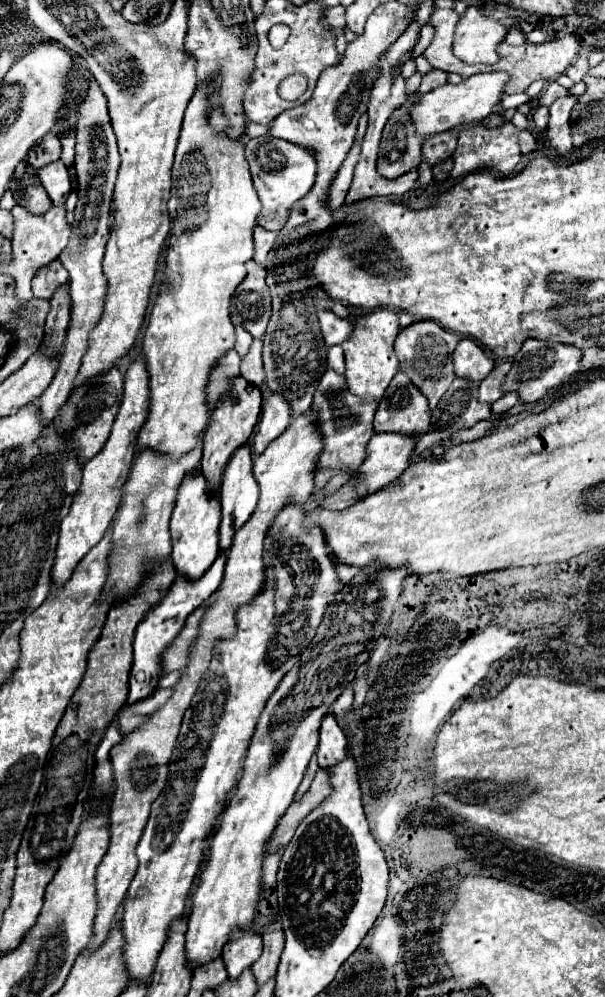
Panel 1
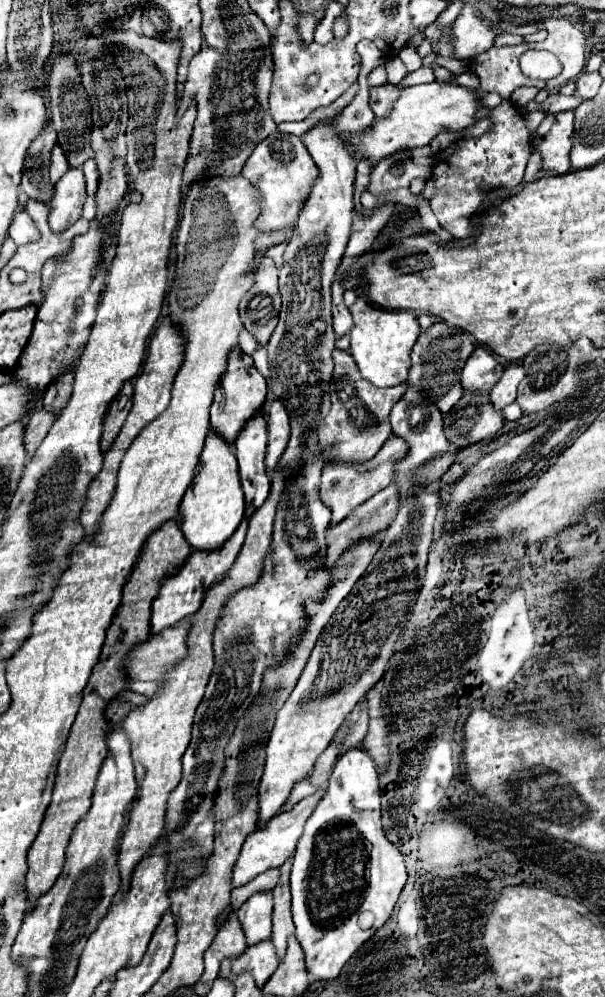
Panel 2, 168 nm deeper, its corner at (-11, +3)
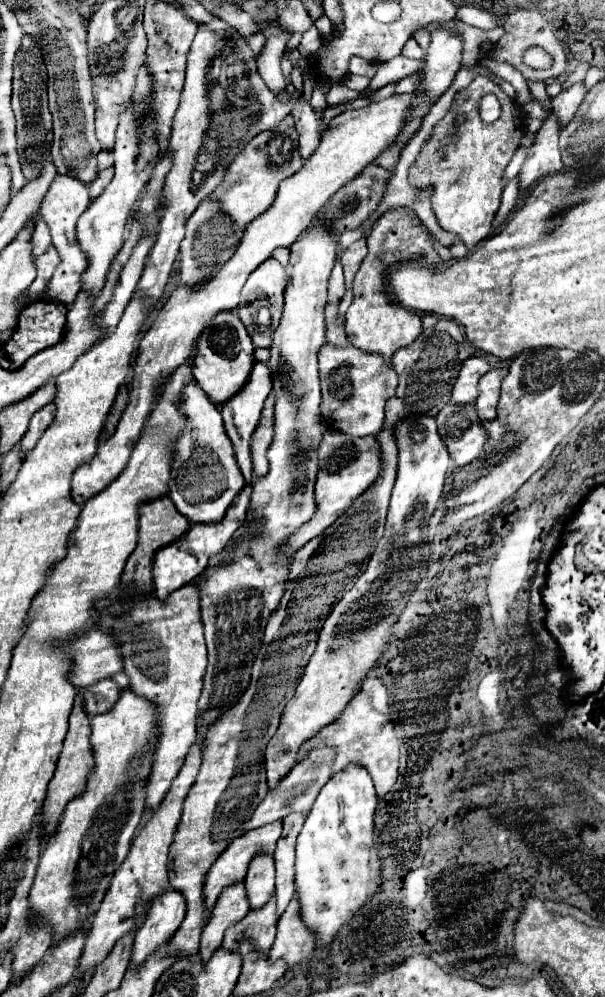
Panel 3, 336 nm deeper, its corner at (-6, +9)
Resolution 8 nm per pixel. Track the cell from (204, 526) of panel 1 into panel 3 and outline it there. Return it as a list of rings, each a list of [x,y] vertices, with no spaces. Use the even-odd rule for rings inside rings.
[[[187,384],[185,388],[185,404],[183,412],[189,418],[189,426],[183,430],[181,440],[175,446],[175,462],[171,470],[171,490],[169,496],[177,510],[191,522],[191,524],[217,524],[223,520],[227,508],[239,496],[245,486],[245,480],[235,464],[233,444],[225,434],[223,420],[219,408],[211,404],[199,384]],[[215,412],[215,416],[211,416]],[[191,464],[191,466],[187,466]]]

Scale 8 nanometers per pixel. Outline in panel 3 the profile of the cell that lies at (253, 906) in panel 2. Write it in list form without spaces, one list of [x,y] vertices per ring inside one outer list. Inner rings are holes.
[[[259,854],[253,858],[245,876],[245,890],[251,910],[259,910],[269,902],[275,892],[275,866],[271,856]]]

